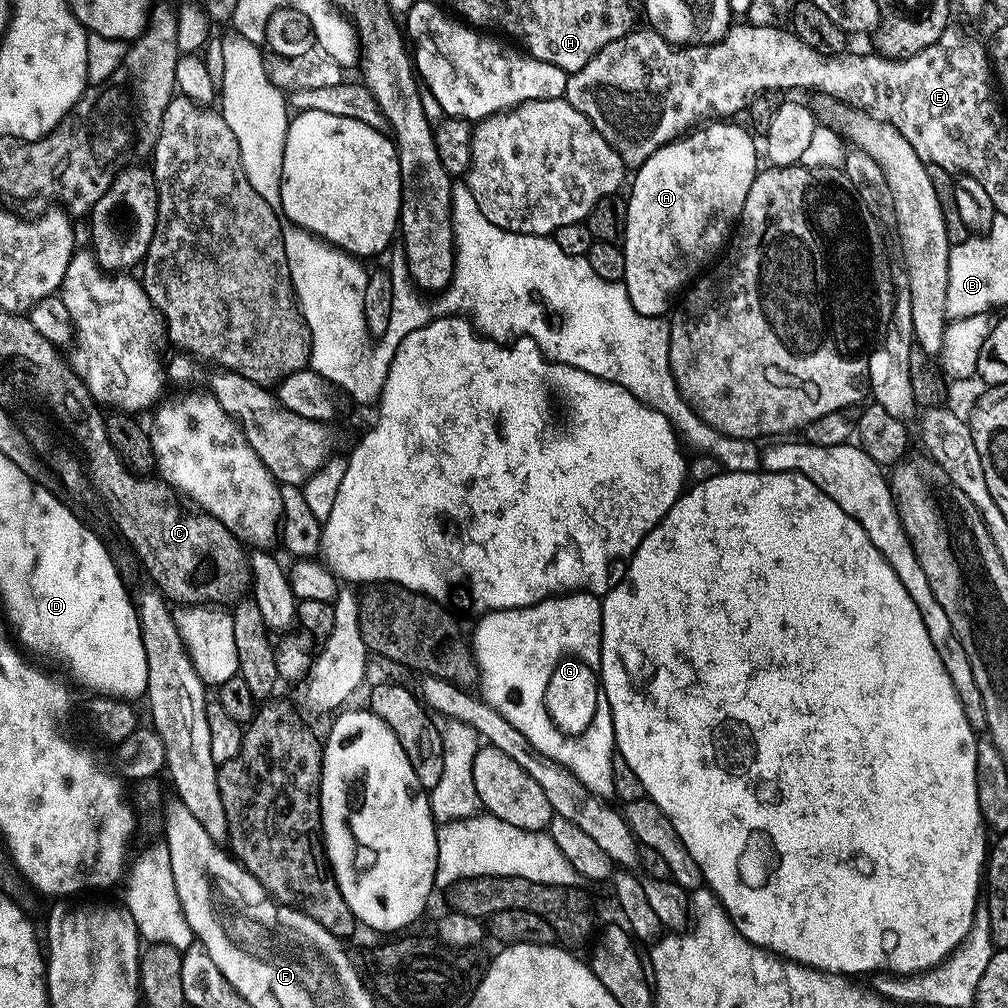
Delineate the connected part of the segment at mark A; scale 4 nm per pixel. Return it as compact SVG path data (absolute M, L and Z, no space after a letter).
M728 122L708 123L700 126L705 126L705 128L697 127L695 130L689 131L687 134L679 138L669 139L669 144L662 145L653 156L646 157L644 165L637 170L636 177L632 180L632 193L627 193L628 221L626 222L626 230L622 237L622 247L624 249L624 257L626 258L626 274L624 275L622 283L624 289L628 291L628 297L634 306L634 310L638 310L640 316L663 317L665 315L664 311L671 306L672 299L676 296L676 291L678 291L678 296L681 289L685 286L691 285L693 281L695 281L697 277L699 277L701 273L703 273L705 269L707 269L709 265L711 265L713 261L725 251L726 245L729 243L730 237L733 235L734 229L737 227L740 215L742 214L742 206L746 202L746 194L750 190L750 186L756 177L758 171L758 163L756 164L758 144L755 144L755 142L752 141L751 134L740 124L724 124Z

